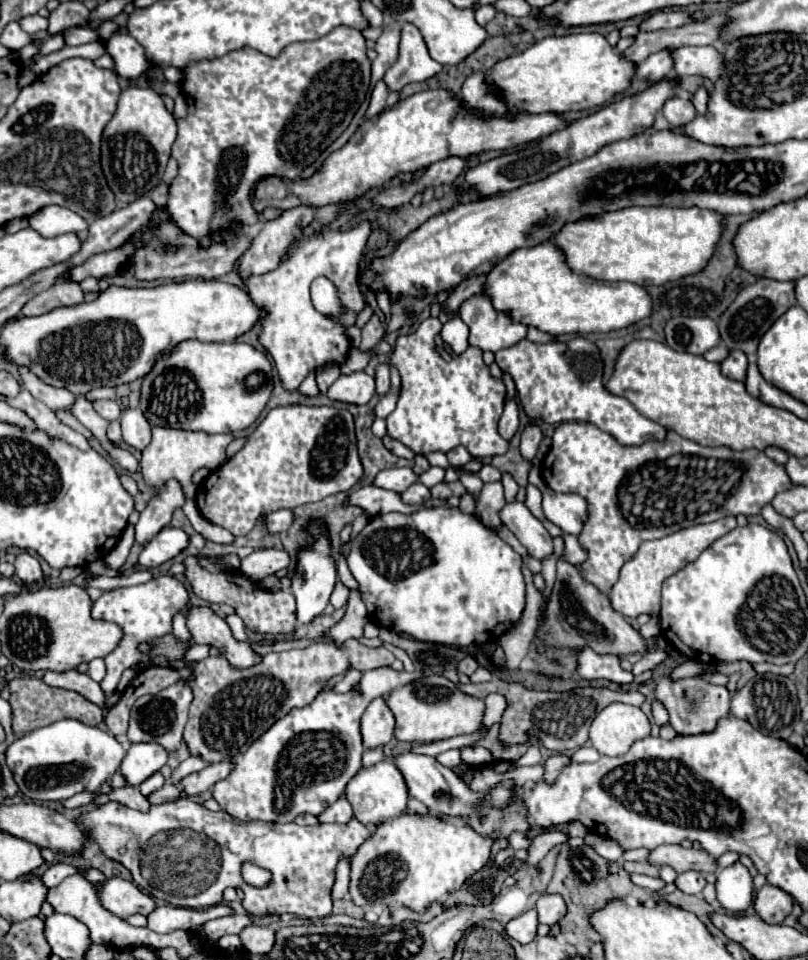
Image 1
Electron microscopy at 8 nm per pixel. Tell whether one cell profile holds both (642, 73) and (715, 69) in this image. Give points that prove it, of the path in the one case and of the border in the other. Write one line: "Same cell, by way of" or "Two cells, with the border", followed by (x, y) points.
Two cells, with the border (668, 48), (668, 50), (672, 53), (673, 58), (673, 68), (670, 72), (670, 77)

